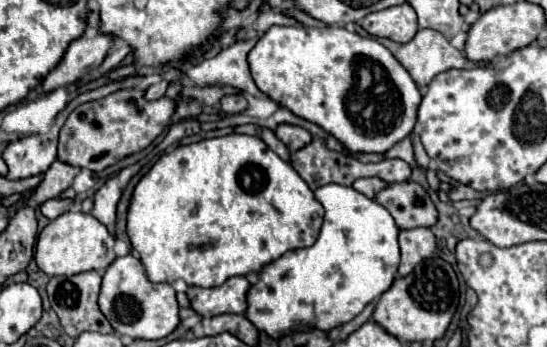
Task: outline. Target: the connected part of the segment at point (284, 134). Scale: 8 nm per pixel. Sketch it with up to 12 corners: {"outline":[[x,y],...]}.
{"outline":[[281,124],[275,136],[291,150],[311,142],[311,134],[299,126]]}

